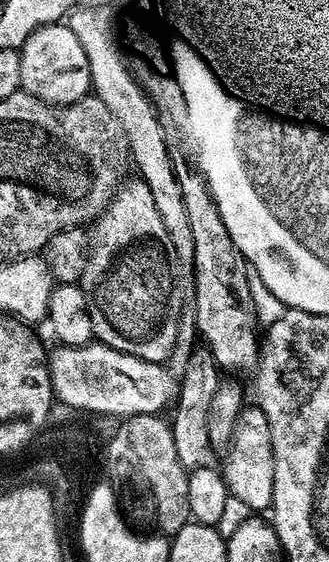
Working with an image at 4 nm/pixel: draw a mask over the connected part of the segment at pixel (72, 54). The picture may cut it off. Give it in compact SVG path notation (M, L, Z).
M68 24L45 26L36 31L22 49L22 70L27 93L52 106L75 106L94 90L88 53Z

